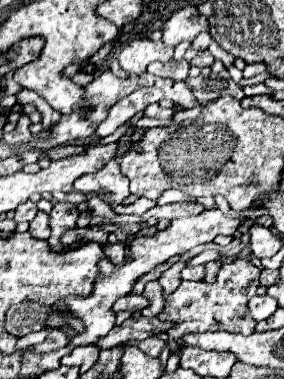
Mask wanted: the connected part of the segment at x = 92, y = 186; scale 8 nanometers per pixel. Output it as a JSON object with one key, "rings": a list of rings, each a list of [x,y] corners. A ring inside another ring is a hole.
{"rings":[[[111,160],[105,168],[101,168],[95,174],[81,176],[73,184],[73,188],[83,194],[95,192],[99,198],[105,198],[107,204],[123,204],[123,200],[131,194],[129,184],[127,184],[127,176],[123,176],[117,160]],[[103,190],[107,190],[111,194],[111,198],[103,196]]]}

